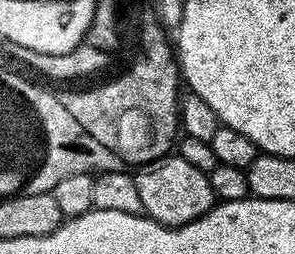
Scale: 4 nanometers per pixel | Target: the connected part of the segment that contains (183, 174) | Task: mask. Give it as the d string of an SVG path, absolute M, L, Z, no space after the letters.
M177 154L164 156L160 160L155 160L153 164L139 167L133 173L133 177L136 190L140 194L142 212L165 228L184 226L203 216L216 203L209 175L196 170L196 166L184 162L184 158Z

